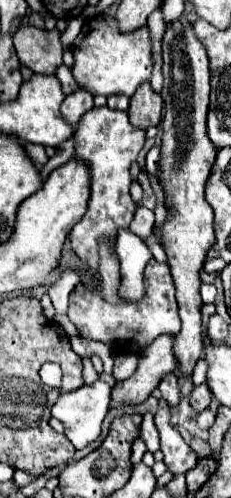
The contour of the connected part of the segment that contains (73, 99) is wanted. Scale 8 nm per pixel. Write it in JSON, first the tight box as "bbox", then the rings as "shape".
{"bbox":[63,87,93,125],"shape":[[[77,87],[77,91],[73,91],[71,95],[65,97],[63,101],[63,117],[67,117],[67,121],[71,121],[71,125],[79,123],[79,117],[93,107],[93,95],[85,89],[85,87]]]}

